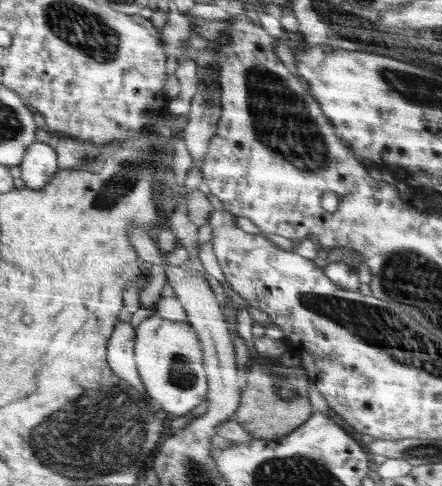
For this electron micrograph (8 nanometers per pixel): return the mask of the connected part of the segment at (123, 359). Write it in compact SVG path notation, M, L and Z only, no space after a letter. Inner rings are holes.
M118 321L112 336L108 340L106 360L112 368L112 372L124 379L128 384L144 394L144 398L150 403L150 396L136 370L134 360L135 330L131 323Z

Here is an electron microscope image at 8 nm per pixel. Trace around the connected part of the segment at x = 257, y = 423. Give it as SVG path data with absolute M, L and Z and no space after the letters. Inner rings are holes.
M251 362L240 392L240 406L230 420L244 427L255 438L274 440L290 434L312 416L308 399L309 378L304 366L286 367Z

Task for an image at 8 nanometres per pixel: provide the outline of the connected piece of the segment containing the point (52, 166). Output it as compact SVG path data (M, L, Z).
M37 141L26 148L26 154L19 167L21 168L20 178L28 188L34 190L46 187L52 176L60 169L53 147Z

